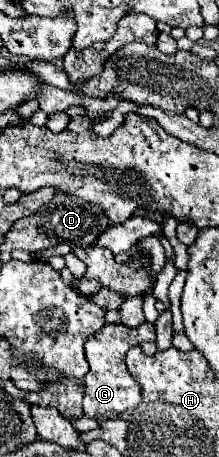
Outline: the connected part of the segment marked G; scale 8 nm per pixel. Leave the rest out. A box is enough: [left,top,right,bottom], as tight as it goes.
[84,323,156,419]

